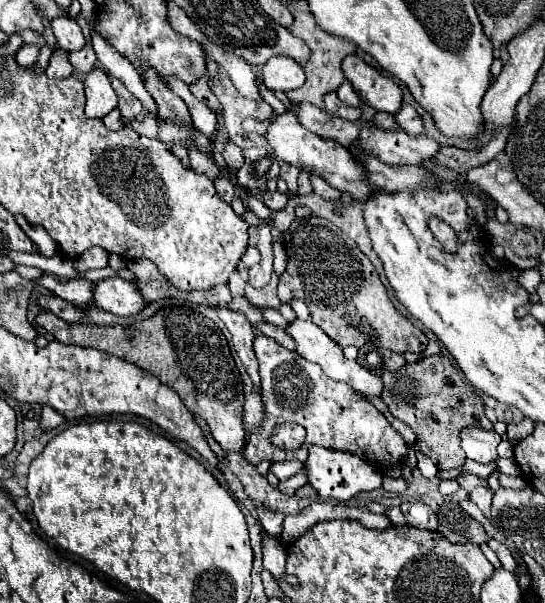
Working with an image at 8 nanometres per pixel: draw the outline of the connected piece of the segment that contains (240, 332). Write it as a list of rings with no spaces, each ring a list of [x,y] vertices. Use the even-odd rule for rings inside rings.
[[[216,308],[220,320],[226,324],[228,332],[232,334],[232,340],[234,340],[234,348],[250,376],[250,380],[254,382],[254,388],[260,390],[260,374],[258,374],[258,360],[254,356],[254,350],[252,350],[252,340],[254,340],[254,330],[252,330],[252,324],[244,318],[244,314],[238,314],[234,310],[228,310],[228,308]]]

